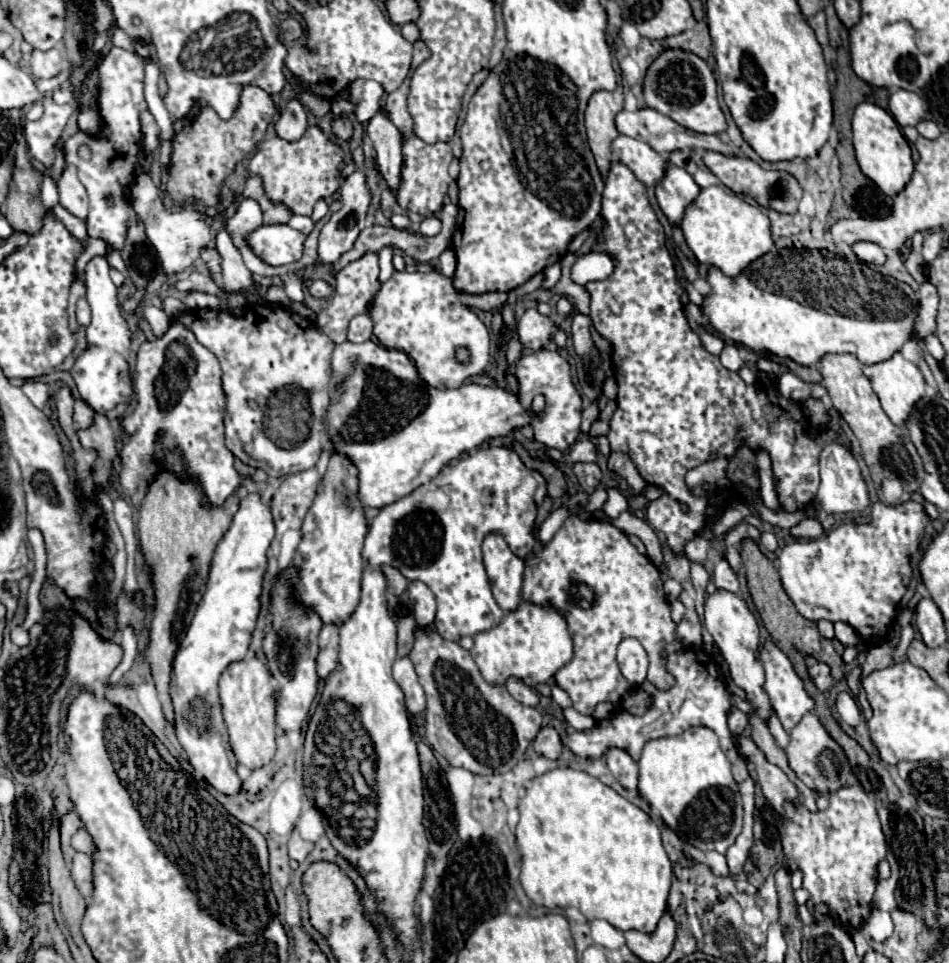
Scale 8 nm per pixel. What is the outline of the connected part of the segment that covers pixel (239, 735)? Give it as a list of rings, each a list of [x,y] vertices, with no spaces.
[[[256,656],[232,662],[220,676],[220,700],[236,760],[252,770],[268,764],[276,754],[276,700],[270,670]]]

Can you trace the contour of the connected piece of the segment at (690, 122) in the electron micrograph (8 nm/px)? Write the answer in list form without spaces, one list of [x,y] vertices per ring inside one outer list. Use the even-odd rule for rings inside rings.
[[[664,50],[648,68],[648,74],[644,80],[644,100],[650,108],[672,118],[674,122],[678,122],[680,126],[684,126],[688,130],[694,130],[700,134],[720,134],[726,130],[726,118],[724,118],[718,98],[716,98],[714,74],[712,74],[710,66],[696,54],[686,54],[684,50]]]

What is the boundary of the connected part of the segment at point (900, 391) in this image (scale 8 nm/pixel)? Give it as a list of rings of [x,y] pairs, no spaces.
[[[900,352],[894,354],[894,358],[874,364],[874,366],[864,366],[864,374],[866,378],[872,382],[872,390],[878,394],[880,404],[884,408],[884,412],[888,414],[888,418],[896,424],[896,426],[906,426],[910,412],[914,408],[914,404],[926,394],[926,382],[922,372],[918,370],[918,366],[914,366],[910,360],[906,360]]]

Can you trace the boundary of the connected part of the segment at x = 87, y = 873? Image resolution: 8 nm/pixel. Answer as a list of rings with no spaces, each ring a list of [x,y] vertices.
[[[78,852],[74,856],[74,862],[72,862],[72,878],[78,886],[78,890],[82,892],[82,896],[92,896],[92,890],[94,890],[94,884],[92,884],[92,858],[88,854],[82,854]]]

